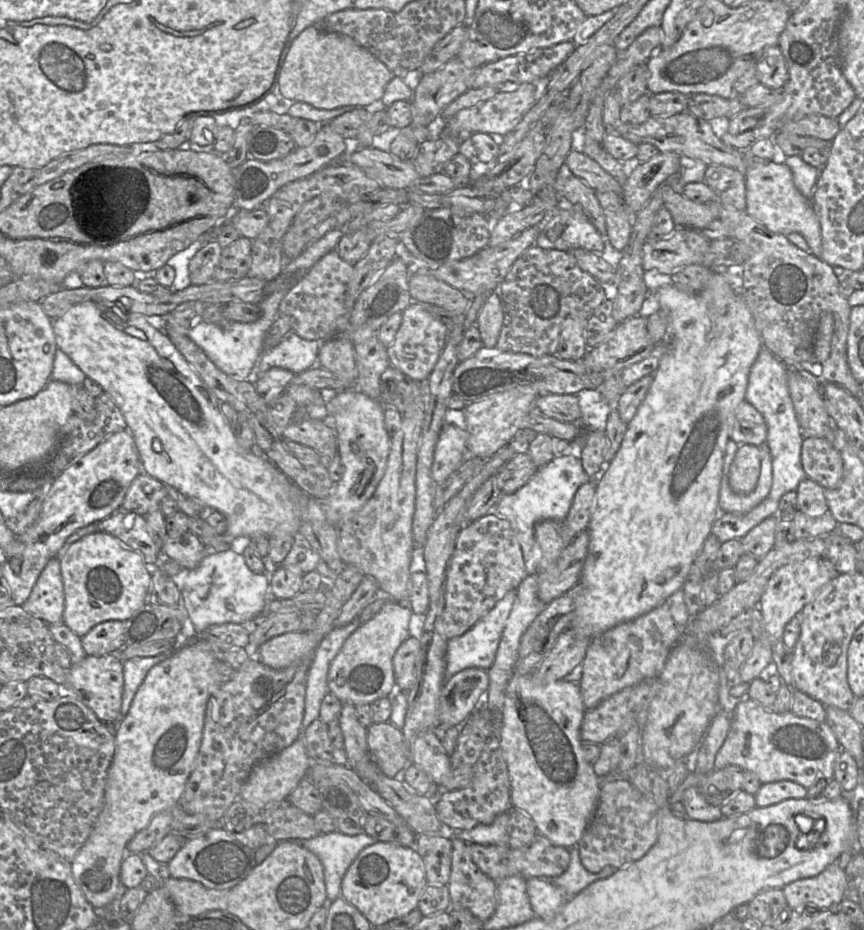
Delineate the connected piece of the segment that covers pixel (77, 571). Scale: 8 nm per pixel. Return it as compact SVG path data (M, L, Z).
M100 531L90 533L63 550L59 558L65 595L63 623L80 638L104 621L128 620L139 608L148 603L151 568L144 562L139 552L124 546L115 536Z

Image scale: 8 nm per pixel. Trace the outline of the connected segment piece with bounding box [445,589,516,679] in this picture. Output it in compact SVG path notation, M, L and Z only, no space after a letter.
M516 589L507 592L474 626L461 636L449 639L445 655L446 679L466 668L489 670L496 655L500 638L516 598Z

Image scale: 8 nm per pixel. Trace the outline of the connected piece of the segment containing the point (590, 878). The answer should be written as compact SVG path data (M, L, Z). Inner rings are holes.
M578 846L568 848L570 863L565 872L552 879L565 893L567 899L575 896L591 883L610 877L616 872L616 868L607 866L598 873L589 872L582 864Z

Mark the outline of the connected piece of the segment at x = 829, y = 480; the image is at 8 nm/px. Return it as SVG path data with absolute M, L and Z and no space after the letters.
M805 437L801 462L807 477L824 489L836 488L840 484L843 475L842 457L827 438Z

